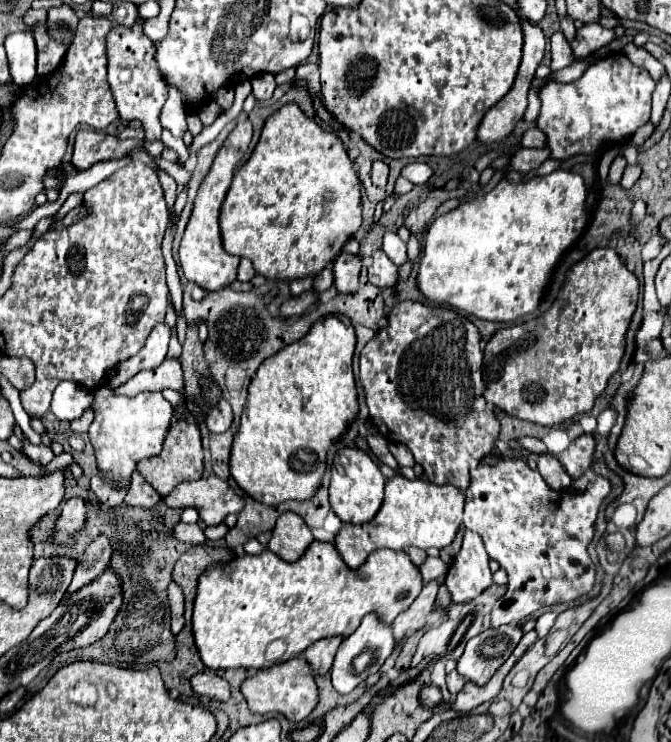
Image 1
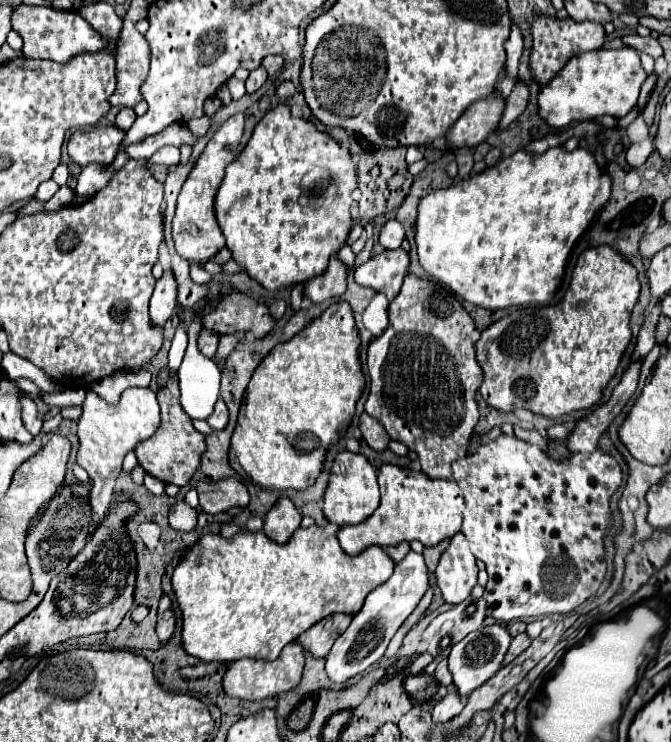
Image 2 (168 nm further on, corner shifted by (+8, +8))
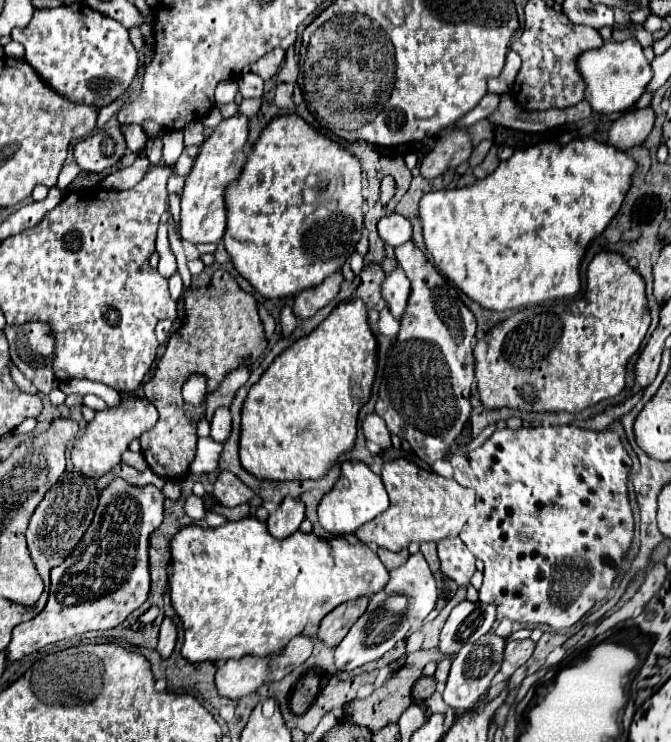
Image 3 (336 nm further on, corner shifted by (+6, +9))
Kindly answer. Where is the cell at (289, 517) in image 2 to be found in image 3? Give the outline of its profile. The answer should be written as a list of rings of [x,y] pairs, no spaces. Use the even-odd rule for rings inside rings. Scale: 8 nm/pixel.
[[[287,497],[281,501],[281,505],[277,507],[277,511],[273,511],[267,519],[267,527],[269,527],[269,533],[275,537],[275,539],[285,539],[289,535],[293,535],[301,521],[305,519],[305,513],[303,513],[303,503],[299,499],[293,499],[293,497]]]

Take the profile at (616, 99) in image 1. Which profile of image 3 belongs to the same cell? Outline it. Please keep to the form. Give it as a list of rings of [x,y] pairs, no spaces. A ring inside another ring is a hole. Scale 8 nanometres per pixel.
[[[627,39],[623,43],[609,41],[599,49],[583,51],[577,59],[577,69],[585,81],[585,101],[591,105],[593,111],[603,115],[629,109],[645,93],[645,85],[653,77],[651,65],[643,55],[643,47],[635,39]]]

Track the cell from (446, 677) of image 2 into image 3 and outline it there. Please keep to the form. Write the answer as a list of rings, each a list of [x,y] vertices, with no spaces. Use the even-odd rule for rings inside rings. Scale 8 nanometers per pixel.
[[[445,657],[443,661],[437,663],[437,671],[435,671],[435,679],[439,683],[439,689],[445,685],[447,675],[449,675],[449,667],[451,667],[451,657]]]

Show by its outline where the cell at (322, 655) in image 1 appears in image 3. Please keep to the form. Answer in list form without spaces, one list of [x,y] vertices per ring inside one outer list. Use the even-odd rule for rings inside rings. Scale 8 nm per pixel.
[[[359,597],[359,599],[353,599],[353,601],[347,601],[343,605],[339,605],[335,611],[327,613],[323,617],[323,621],[319,623],[317,639],[321,643],[325,643],[327,647],[335,647],[337,643],[341,643],[343,637],[347,635],[347,631],[365,613],[367,603],[369,603],[369,599]]]

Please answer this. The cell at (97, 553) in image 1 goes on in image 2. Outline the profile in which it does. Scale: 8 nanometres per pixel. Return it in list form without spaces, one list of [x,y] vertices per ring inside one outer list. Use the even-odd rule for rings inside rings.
[[[127,388],[121,394],[117,406],[107,404],[95,392],[87,392],[83,414],[79,420],[79,450],[77,464],[87,470],[93,480],[91,488],[91,508],[93,508],[93,526],[101,522],[105,512],[111,506],[111,496],[115,488],[115,478],[121,472],[123,456],[133,450],[139,442],[151,438],[159,426],[159,404],[155,392],[149,388]]]

